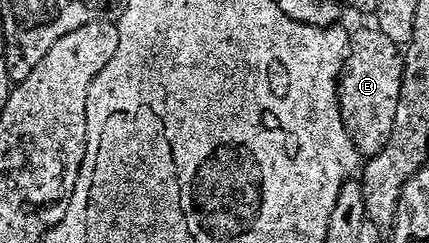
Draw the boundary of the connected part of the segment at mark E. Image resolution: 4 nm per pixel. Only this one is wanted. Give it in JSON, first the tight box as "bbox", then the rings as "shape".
{"bbox":[337,25,404,160],"shape":[[[376,25],[361,26],[350,33],[345,67],[337,79],[337,99],[343,124],[362,159],[366,160],[378,153],[391,136],[404,67],[402,47],[383,36]]]}

